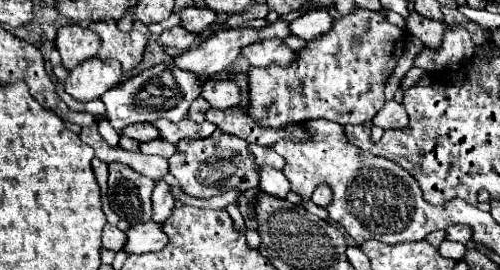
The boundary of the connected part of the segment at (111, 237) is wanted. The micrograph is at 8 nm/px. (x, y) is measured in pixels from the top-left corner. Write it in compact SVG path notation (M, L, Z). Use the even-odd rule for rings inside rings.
M105 224L105 230L103 230L103 248L119 252L119 250L125 248L125 244L127 244L127 234L123 230L119 230L117 226L113 226L113 224Z

